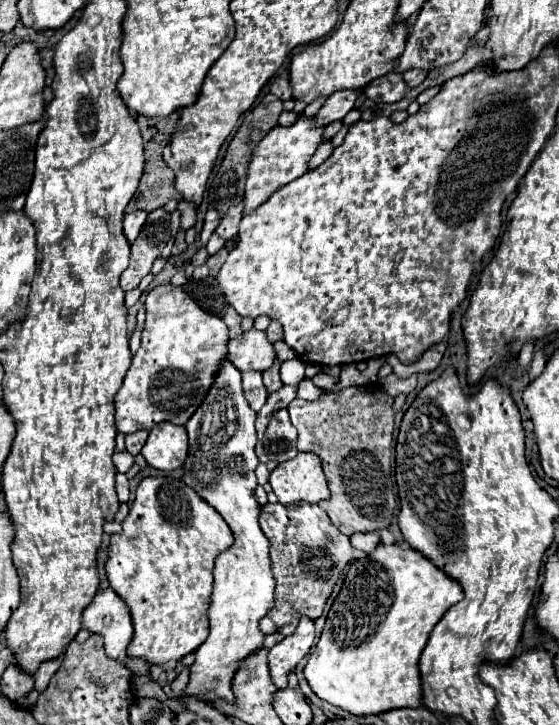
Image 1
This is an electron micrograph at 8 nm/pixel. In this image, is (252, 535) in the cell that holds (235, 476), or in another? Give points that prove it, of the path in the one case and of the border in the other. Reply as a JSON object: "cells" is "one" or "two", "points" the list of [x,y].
{"cells":"one","points":[[244,506]]}

